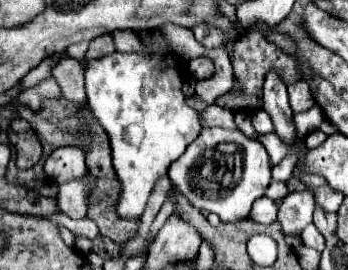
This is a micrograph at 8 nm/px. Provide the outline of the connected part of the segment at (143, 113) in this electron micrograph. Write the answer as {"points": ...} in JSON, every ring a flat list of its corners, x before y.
{"points":[[155,29,155,31,149,35,149,39,143,41,143,47,145,47,145,53,113,53,113,55,107,55,107,57,101,57,101,59,91,59,91,61,87,61,87,67,85,67,85,89,87,89,89,109,91,109,93,117,99,121,99,125,101,125,101,127,107,131,107,135,109,135,113,167,115,167,115,173,117,173,119,185,121,185,119,201,117,201,115,211,117,211,117,217,119,217,119,219,125,219,125,221,139,221,139,219,141,219,141,215,143,215,145,209,147,209,147,201,149,201,149,197,151,197,151,193,153,193,155,183,157,183,163,175,167,175,169,165,171,165,173,161,177,161,177,159,183,155,185,147,187,147,187,145,199,135,199,131,201,131,199,113,197,113,195,109,191,109,191,107,185,103,183,85,189,81,189,69,187,69,187,63,183,61,183,57,181,57,181,61,179,61,177,55,171,55,171,45,169,45,169,41,163,37,163,33,161,33,159,29]]}

